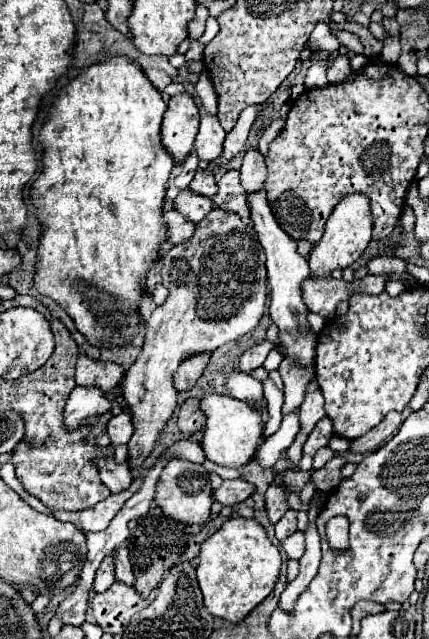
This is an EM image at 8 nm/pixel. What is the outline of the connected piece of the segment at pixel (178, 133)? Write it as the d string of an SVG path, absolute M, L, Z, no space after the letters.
M189 93L173 95L163 119L163 145L175 161L185 159L199 131L199 107Z

